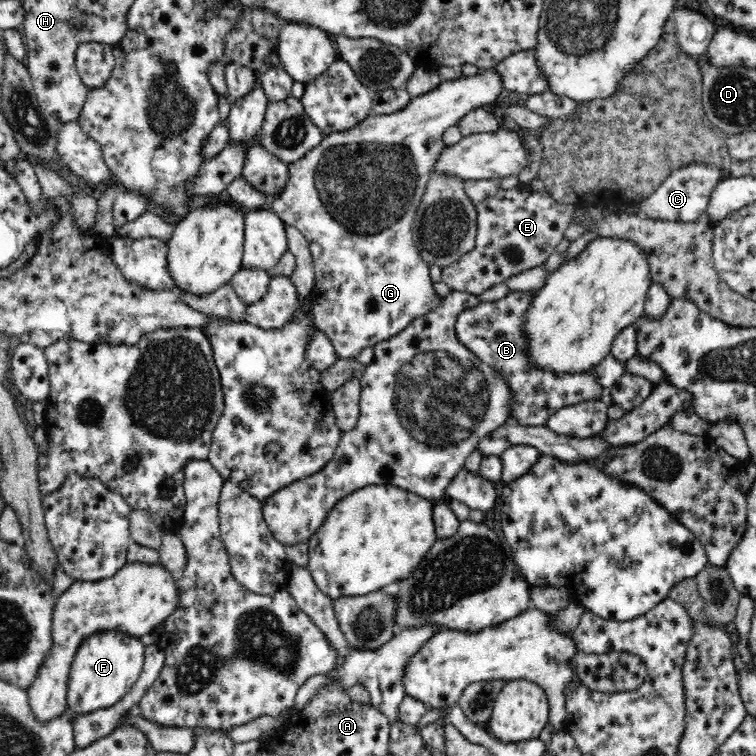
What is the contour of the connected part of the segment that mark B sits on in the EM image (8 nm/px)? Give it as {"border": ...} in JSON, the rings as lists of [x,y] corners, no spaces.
{"border":[[[537,290],[508,291],[501,299],[478,303],[468,307],[457,318],[455,330],[457,339],[477,357],[478,360],[494,368],[503,376],[507,389],[511,392],[509,404],[510,422],[518,425],[547,425],[550,417],[568,405],[586,400],[600,400],[602,383],[598,381],[596,366],[582,372],[556,374],[548,367],[540,367],[528,352],[529,332],[525,328],[526,314],[532,308]]]}

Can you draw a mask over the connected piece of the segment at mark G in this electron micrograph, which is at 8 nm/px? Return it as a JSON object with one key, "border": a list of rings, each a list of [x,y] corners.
{"border":[[[495,67],[487,69],[478,69],[478,72],[473,76],[460,76],[456,80],[442,81],[436,86],[435,90],[427,92],[422,96],[413,98],[410,104],[392,114],[382,114],[382,116],[371,114],[362,122],[356,124],[352,130],[346,132],[332,132],[327,134],[322,140],[322,144],[318,144],[318,148],[312,148],[308,154],[305,154],[300,160],[293,163],[287,163],[287,181],[284,185],[283,191],[276,194],[272,202],[271,210],[287,225],[298,228],[300,232],[307,238],[309,248],[312,253],[313,267],[315,270],[315,288],[313,289],[311,297],[312,316],[316,326],[326,333],[326,336],[332,341],[336,354],[340,359],[350,360],[357,358],[358,354],[375,344],[388,340],[391,336],[402,332],[412,320],[424,316],[427,312],[437,307],[437,304],[442,300],[440,297],[434,295],[432,289],[432,277],[429,273],[429,264],[422,259],[419,248],[415,245],[415,240],[412,236],[412,226],[417,213],[417,208],[421,203],[424,191],[427,187],[427,182],[433,173],[434,166],[438,162],[438,158],[442,156],[444,148],[444,132],[452,126],[457,126],[459,120],[462,120],[468,112],[477,107],[491,108],[495,100],[500,96],[504,90],[504,82],[500,72]]]}

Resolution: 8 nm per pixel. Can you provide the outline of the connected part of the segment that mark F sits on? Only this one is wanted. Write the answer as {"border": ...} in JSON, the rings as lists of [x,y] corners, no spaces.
{"border":[[[114,629],[94,632],[84,638],[75,652],[68,673],[68,706],[78,714],[86,714],[120,703],[140,678],[145,650],[140,637]]]}

